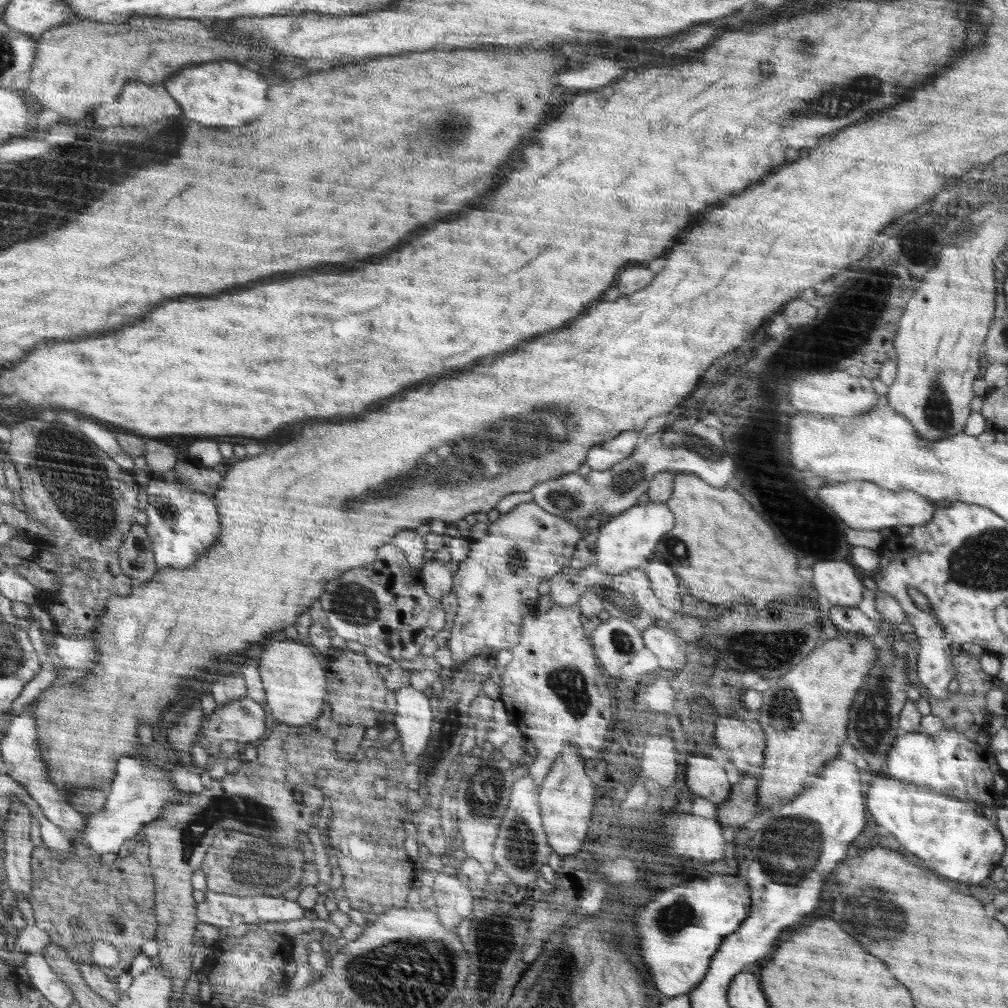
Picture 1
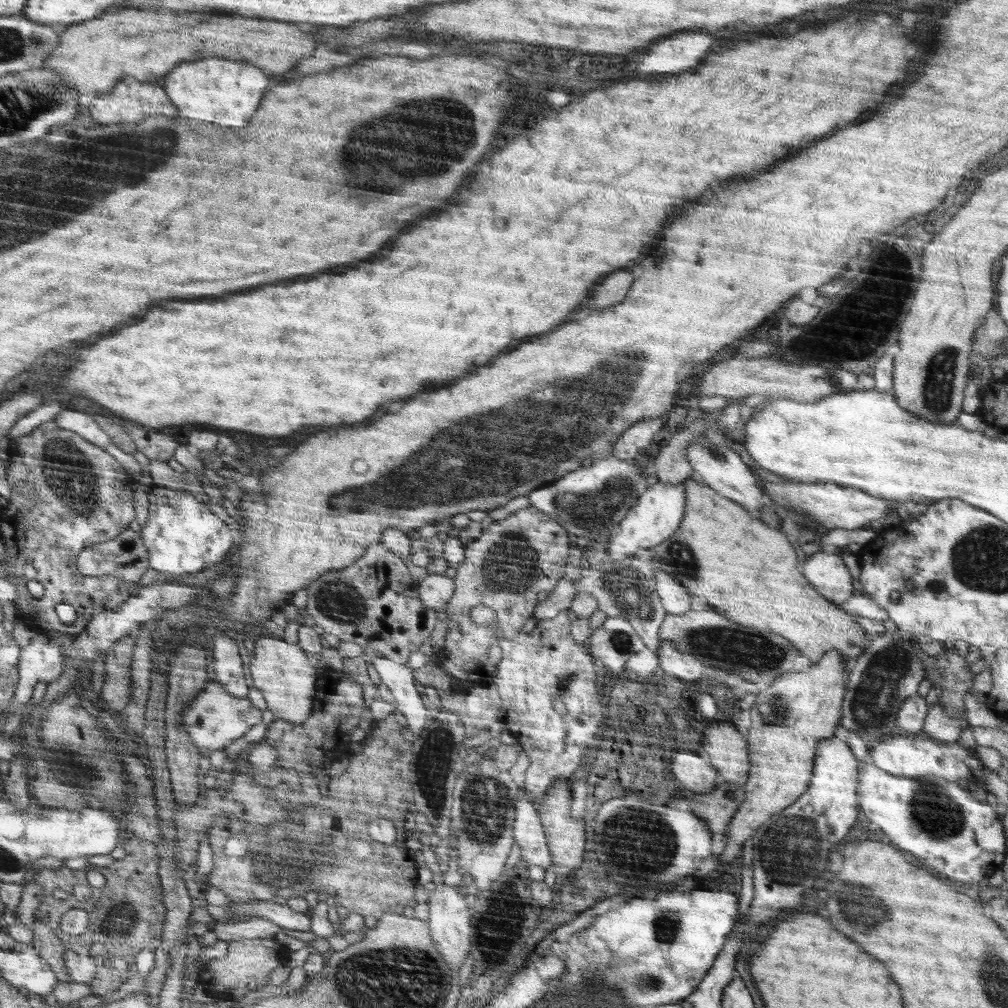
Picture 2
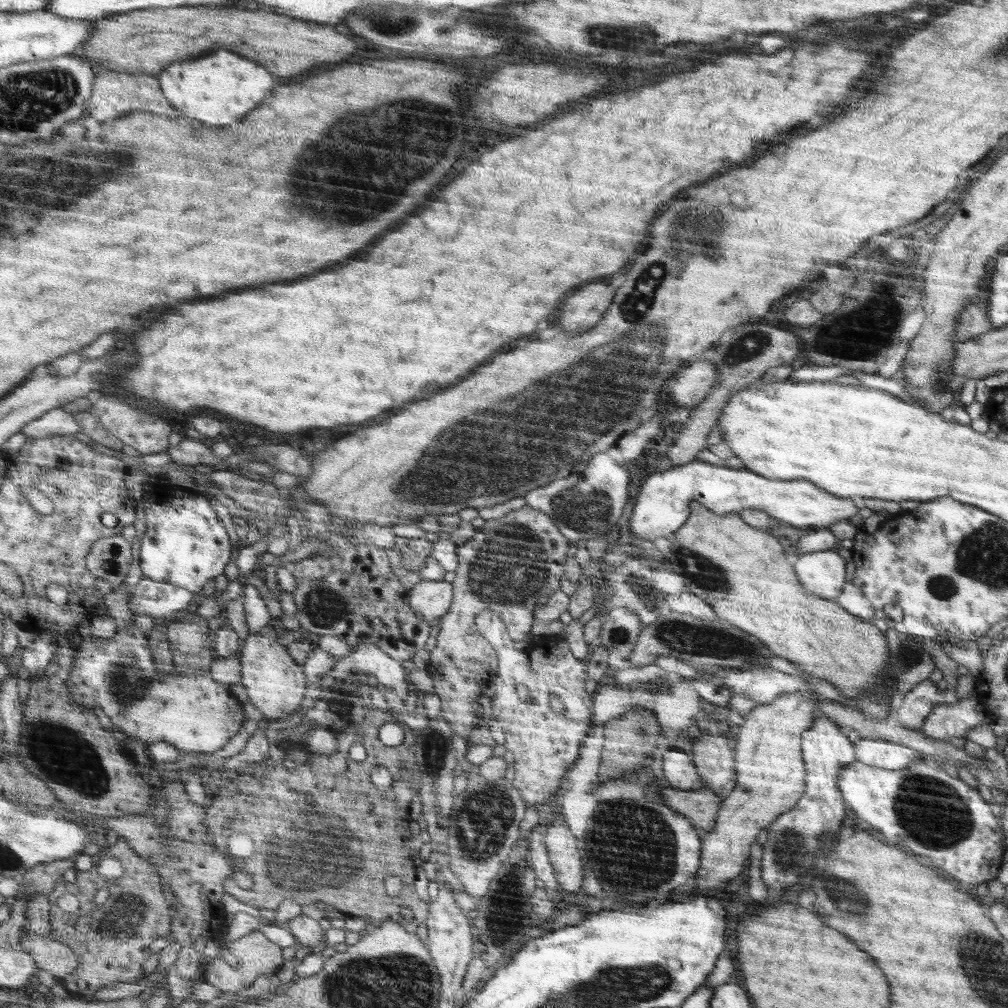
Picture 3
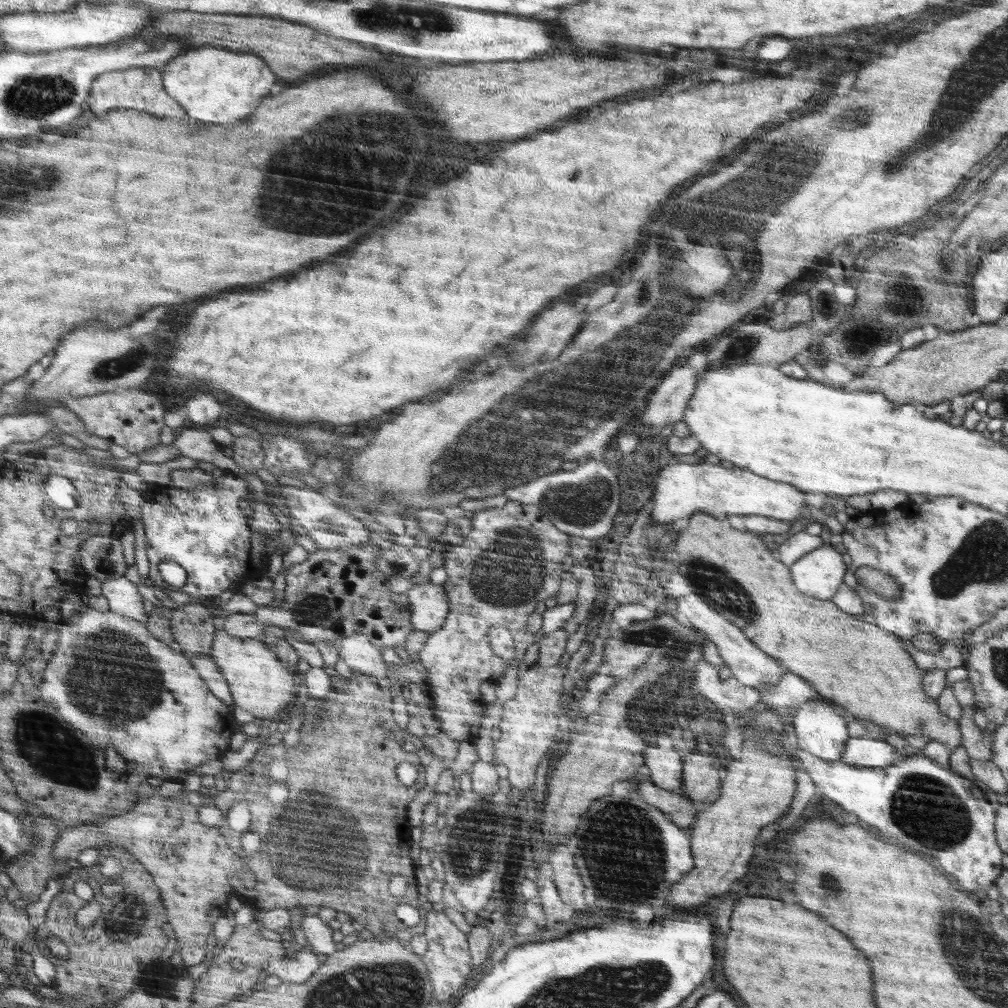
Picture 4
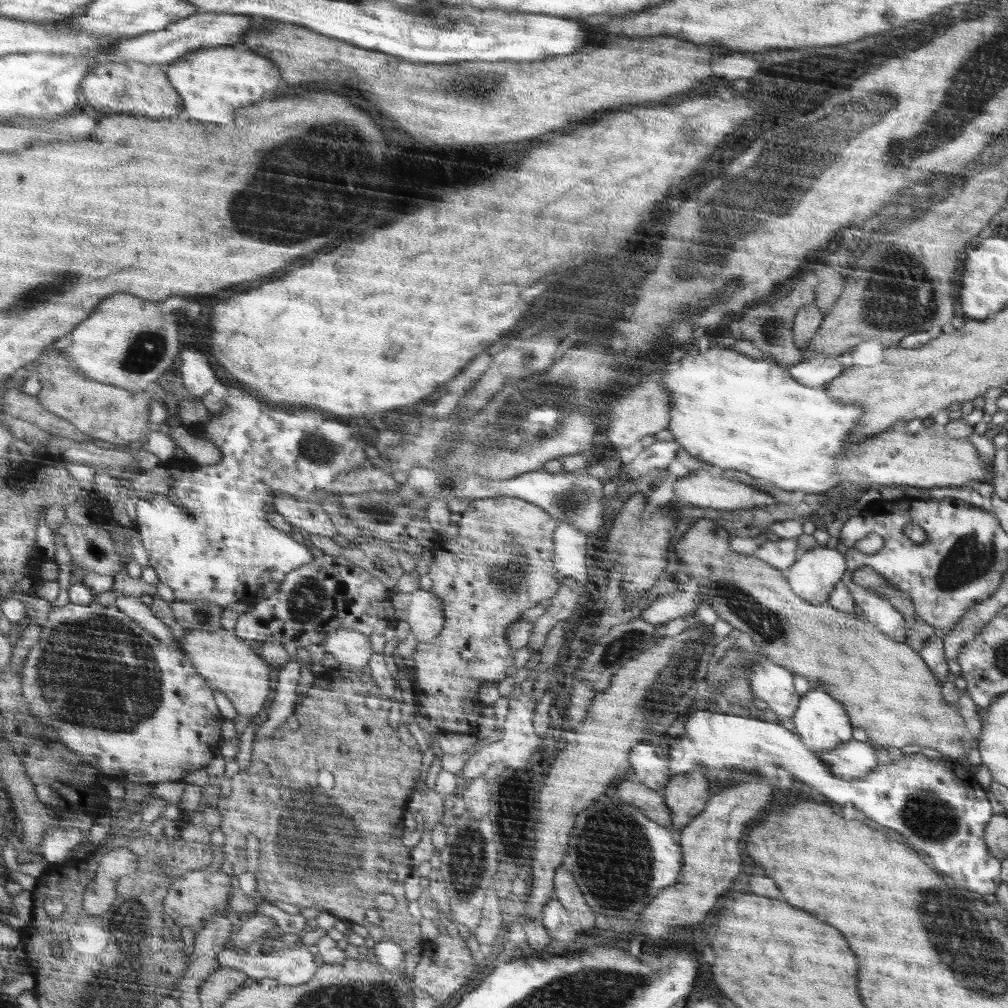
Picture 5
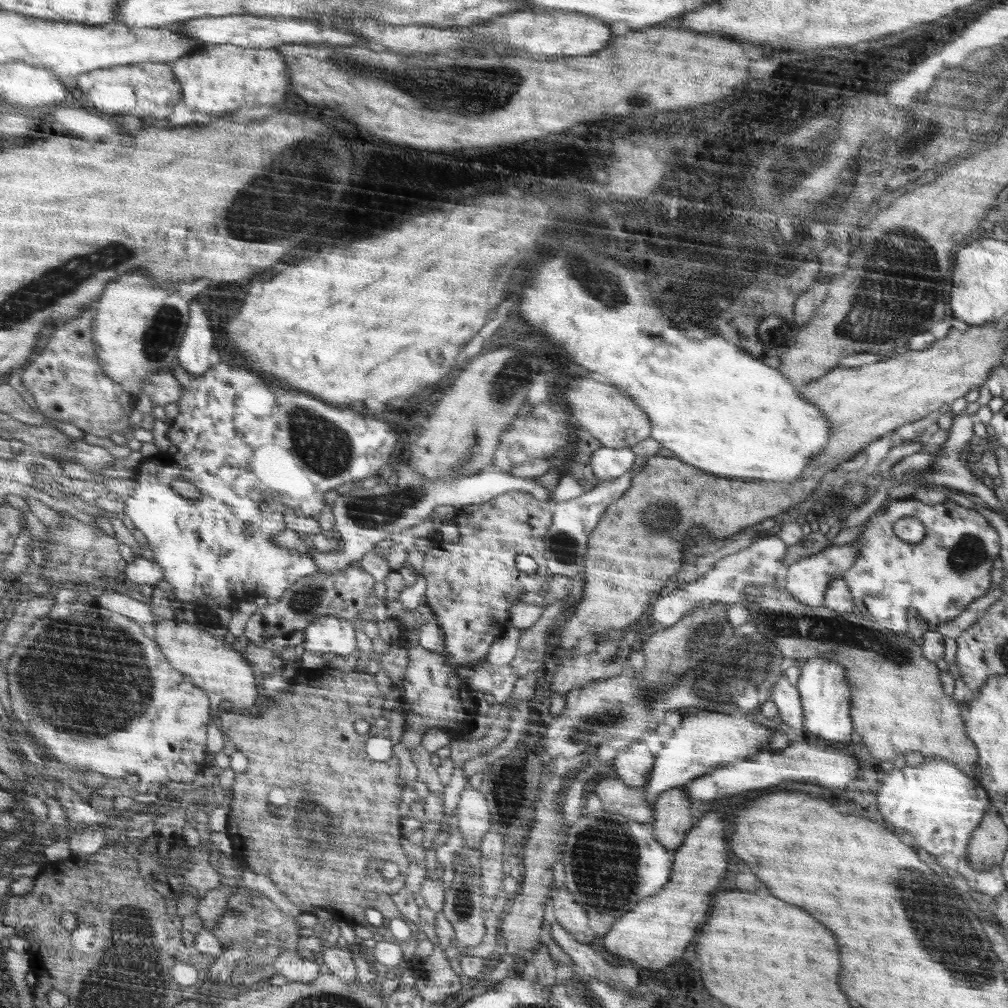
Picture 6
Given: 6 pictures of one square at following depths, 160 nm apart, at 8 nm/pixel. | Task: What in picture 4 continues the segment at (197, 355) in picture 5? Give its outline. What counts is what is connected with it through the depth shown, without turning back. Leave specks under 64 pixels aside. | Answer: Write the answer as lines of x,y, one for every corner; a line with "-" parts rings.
198,390
188,398
183,412
186,414
189,423
198,424
200,429
206,430
214,425
216,418
222,412
222,408
212,394
208,394
204,390

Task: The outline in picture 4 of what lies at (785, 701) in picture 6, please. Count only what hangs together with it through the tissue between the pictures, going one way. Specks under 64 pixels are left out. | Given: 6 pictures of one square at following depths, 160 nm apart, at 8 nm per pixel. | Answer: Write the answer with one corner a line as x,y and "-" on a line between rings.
690,589
690,594
675,597
677,600
677,610
674,618
684,626
690,626
700,630
702,634
716,644
720,658
724,660
730,669
732,678
735,678
745,687
757,688
763,682
777,682
783,675
779,661
774,657
768,656
760,650
738,627
728,622
720,613
717,613
711,606
708,606
694,589

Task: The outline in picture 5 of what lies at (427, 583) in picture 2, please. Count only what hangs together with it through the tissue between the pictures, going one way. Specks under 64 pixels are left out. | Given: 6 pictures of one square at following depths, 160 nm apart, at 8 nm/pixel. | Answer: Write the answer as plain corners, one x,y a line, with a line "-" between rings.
404,590
394,597
395,615
410,625
419,642
432,642
443,629
445,616
441,600
430,590

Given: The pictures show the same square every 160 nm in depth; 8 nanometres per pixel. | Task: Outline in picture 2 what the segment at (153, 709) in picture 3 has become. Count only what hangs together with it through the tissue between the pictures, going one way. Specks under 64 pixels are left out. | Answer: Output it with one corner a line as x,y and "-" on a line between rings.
208,680
204,688
185,706
179,716
179,722
192,742
198,748
208,748
212,752
215,749
224,749
232,743
232,740
244,736
252,726
260,722
260,709
251,699
232,696
216,680

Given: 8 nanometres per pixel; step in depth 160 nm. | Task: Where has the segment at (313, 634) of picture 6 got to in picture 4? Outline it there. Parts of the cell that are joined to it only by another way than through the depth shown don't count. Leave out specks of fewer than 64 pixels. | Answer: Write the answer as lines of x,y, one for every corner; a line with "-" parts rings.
352,634
338,641
339,655
352,671
372,675
380,680
387,678
387,662
366,635

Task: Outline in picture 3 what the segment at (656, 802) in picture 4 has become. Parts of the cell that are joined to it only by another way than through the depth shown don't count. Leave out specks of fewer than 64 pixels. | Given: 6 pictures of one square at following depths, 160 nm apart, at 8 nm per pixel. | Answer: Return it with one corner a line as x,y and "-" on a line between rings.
668,787
664,792
663,804
686,815
701,832
710,832
716,828
718,812
724,802
723,796
709,789
696,791
677,790

